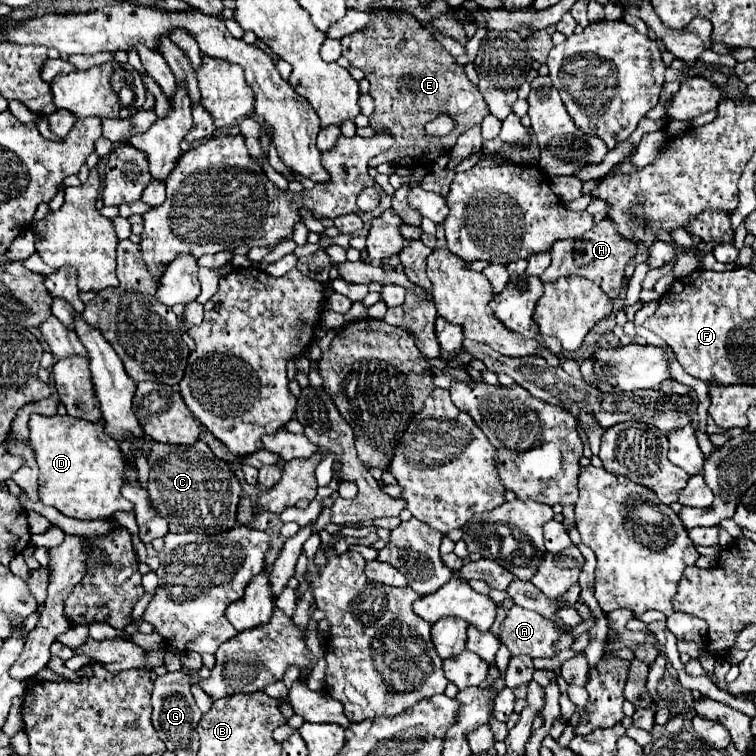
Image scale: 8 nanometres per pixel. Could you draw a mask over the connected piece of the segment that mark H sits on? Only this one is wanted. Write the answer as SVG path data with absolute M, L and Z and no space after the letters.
M604 217L590 231L586 231L586 235L578 239L556 241L550 249L552 263L540 279L542 283L552 283L564 275L580 275L594 281L611 299L618 298L622 291L624 269L634 259L636 251L636 243L630 243L630 239L622 239L622 235L614 231L614 223L610 223L610 217Z

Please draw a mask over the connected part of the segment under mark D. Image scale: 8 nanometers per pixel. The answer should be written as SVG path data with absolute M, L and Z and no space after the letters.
M32 415L30 447L36 451L40 467L40 501L44 505L84 521L110 519L116 511L132 511L134 503L124 499L120 489L124 483L138 483L138 469L122 459L118 439L106 435L102 421L92 423L70 415Z

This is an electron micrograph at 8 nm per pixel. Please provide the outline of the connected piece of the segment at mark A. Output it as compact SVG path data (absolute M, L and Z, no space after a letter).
M512 607L500 625L500 641L512 655L554 657L556 643L564 635L552 619L522 607Z

